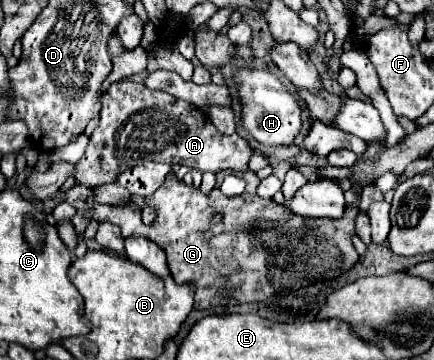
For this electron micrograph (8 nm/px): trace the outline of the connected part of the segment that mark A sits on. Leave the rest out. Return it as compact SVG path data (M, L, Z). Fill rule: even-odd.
M113 82L101 96L101 120L89 138L83 158L75 164L75 184L95 190L117 180L127 168L161 156L163 164L181 164L201 172L247 170L251 158L249 144L237 134L221 134L197 106L177 100L163 90L149 90L139 82Z

